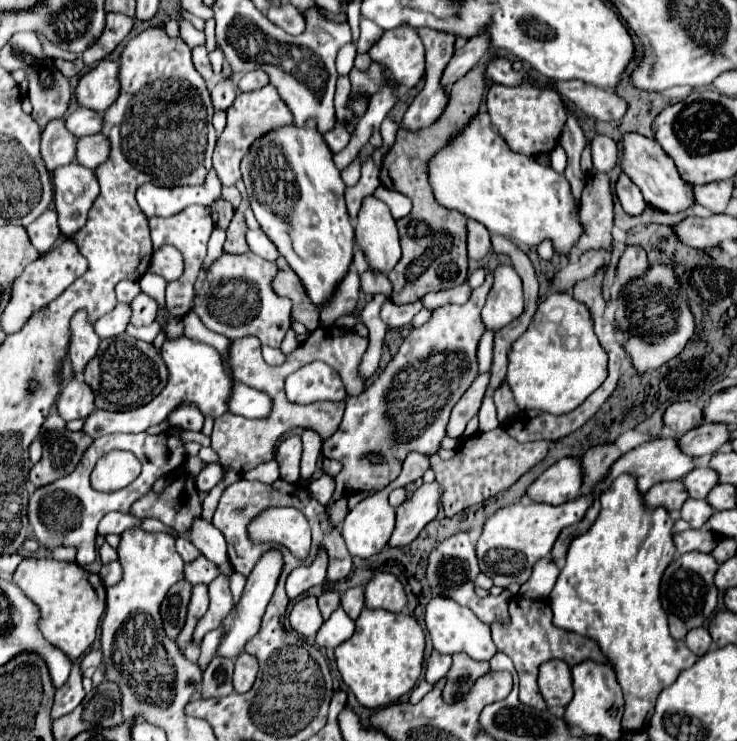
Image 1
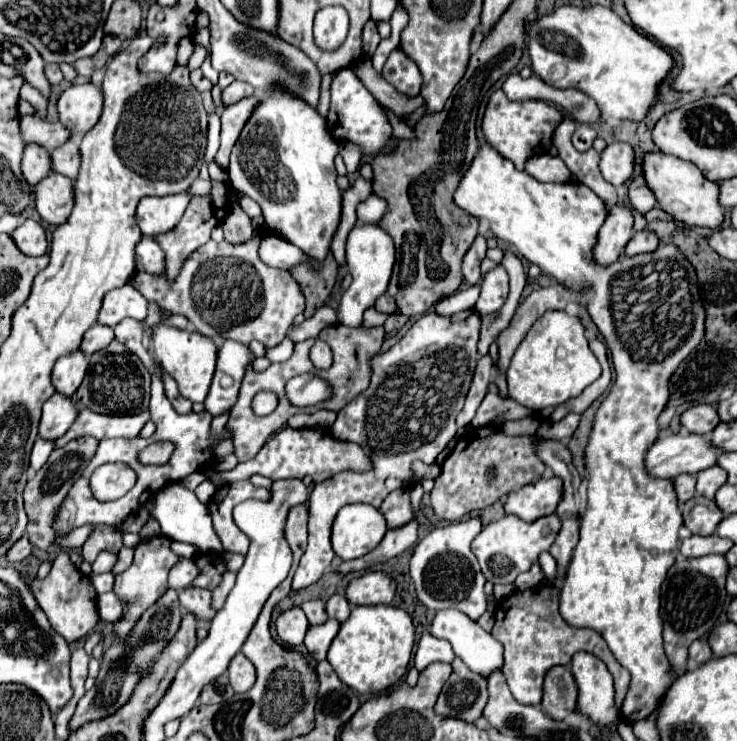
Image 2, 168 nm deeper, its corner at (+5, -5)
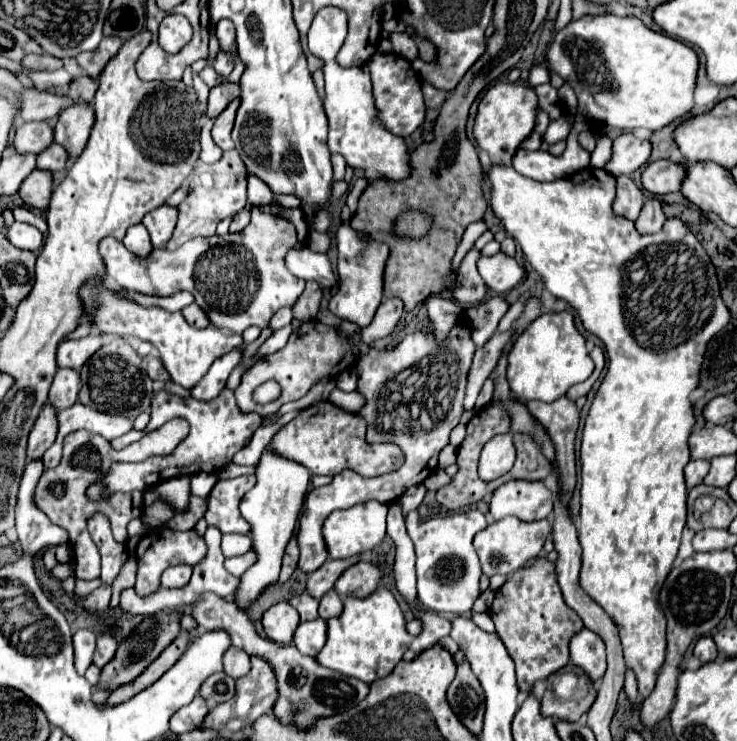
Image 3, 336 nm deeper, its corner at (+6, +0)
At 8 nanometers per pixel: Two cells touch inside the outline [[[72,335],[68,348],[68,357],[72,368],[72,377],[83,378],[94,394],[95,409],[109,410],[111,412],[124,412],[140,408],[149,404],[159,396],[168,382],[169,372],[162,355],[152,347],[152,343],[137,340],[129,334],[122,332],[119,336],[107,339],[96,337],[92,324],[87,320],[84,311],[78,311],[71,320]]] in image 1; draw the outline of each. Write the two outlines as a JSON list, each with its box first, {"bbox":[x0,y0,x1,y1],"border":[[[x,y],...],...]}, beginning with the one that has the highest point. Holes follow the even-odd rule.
[{"bbox":[68,311,100,378],"border":[[[78,311],[71,320],[72,335],[68,348],[68,357],[72,368],[72,377],[81,378],[85,367],[93,359],[99,348],[100,339],[96,337],[92,324],[84,311]]]},{"bbox":[82,331,169,412],"border":[[[124,331],[119,336],[100,339],[99,348],[93,359],[85,367],[82,378],[94,394],[95,409],[124,412],[149,404],[151,400],[159,396],[167,385],[168,376],[169,372],[163,357],[157,354],[155,348],[152,347],[152,343],[137,340]]]}]

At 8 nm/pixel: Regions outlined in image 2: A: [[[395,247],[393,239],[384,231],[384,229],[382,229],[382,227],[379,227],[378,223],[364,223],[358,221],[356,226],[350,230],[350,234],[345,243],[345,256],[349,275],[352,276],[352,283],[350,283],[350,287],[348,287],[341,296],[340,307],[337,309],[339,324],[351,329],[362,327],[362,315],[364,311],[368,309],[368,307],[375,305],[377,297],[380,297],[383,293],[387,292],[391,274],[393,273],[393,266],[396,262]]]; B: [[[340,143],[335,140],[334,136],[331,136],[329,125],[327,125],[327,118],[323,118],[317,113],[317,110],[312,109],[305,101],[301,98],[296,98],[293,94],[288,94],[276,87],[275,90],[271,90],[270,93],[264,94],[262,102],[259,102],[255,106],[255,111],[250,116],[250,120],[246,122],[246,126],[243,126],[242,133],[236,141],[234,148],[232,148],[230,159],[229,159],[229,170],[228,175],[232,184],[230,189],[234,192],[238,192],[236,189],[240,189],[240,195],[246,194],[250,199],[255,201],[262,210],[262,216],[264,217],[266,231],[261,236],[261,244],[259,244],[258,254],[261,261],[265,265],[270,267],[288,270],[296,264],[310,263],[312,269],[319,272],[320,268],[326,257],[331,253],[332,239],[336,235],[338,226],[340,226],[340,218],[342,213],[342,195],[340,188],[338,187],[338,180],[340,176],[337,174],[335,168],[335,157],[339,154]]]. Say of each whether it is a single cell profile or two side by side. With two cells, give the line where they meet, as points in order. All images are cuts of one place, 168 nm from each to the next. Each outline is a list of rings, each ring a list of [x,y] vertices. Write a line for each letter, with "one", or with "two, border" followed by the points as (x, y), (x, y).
A: one
B: two, border (266, 231), (271, 231), (297, 246), (305, 255), (305, 261)

